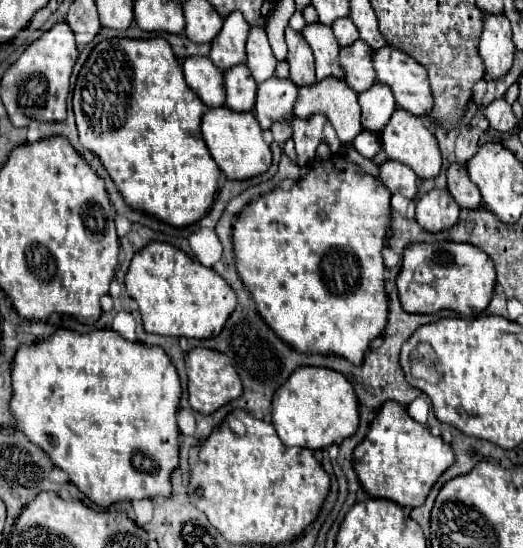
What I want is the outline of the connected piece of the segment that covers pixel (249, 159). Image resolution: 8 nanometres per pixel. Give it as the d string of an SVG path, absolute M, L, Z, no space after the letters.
M227 107L207 109L207 113L203 115L201 129L211 157L215 159L215 163L227 179L251 179L255 175L265 173L271 167L271 149L263 141L263 131L253 113L235 113Z

